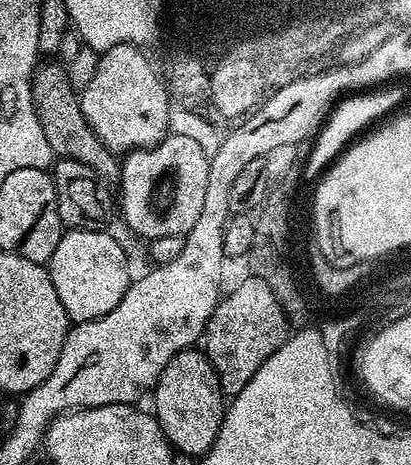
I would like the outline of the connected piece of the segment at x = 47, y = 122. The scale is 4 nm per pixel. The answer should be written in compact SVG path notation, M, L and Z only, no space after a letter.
M40 63L32 71L32 105L42 123L42 135L46 135L46 143L50 143L57 158L86 163L86 167L90 167L90 171L94 171L108 189L117 190L120 186L121 158L108 149L98 135L94 135L90 123L86 123L86 115L82 115L77 90L68 82L65 66L55 64Z

